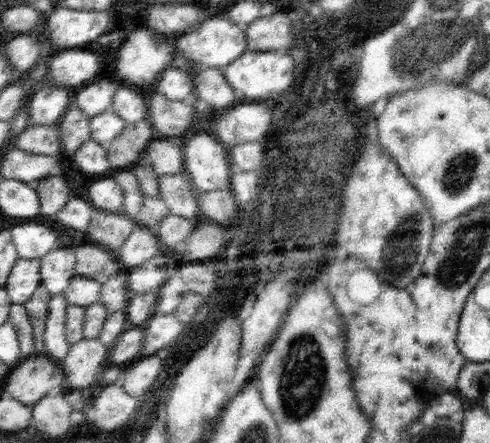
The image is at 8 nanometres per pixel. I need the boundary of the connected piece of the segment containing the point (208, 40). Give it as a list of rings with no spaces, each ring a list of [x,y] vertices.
[[[207,16],[195,32],[177,38],[177,48],[187,60],[223,69],[247,51],[246,32],[219,16]]]

